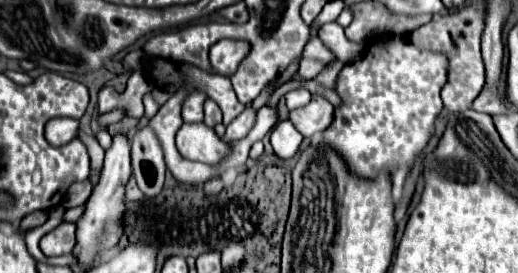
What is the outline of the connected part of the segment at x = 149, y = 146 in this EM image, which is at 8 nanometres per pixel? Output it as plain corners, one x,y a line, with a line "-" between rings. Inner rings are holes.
150,127
140,129
132,139
132,173
146,197
156,197
162,191
166,163
162,147

